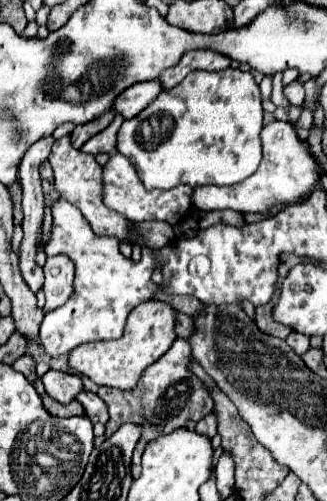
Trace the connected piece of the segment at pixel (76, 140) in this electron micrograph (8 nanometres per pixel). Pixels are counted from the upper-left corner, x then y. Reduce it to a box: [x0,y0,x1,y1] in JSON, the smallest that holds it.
[71,111,115,147]

